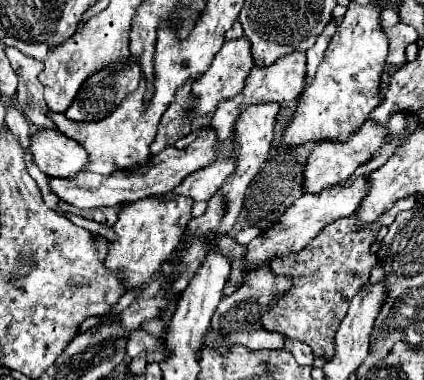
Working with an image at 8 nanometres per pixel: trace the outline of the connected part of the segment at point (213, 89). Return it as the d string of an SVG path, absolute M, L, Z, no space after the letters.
M241 37L241 39L229 39L229 41L225 41L223 47L221 47L221 51L215 55L209 71L201 79L193 81L193 85L191 85L189 121L201 119L205 115L211 115L221 101L231 99L235 95L243 93L247 75L251 73L253 67L255 67L255 61L253 61L253 55L251 55L251 43L249 43L249 39Z

